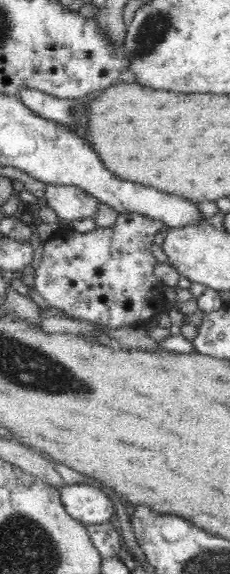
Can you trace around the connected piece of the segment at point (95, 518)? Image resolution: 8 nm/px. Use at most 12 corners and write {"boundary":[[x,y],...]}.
{"boundary":[[94,486],[60,489],[83,524],[115,521],[112,499]]}

